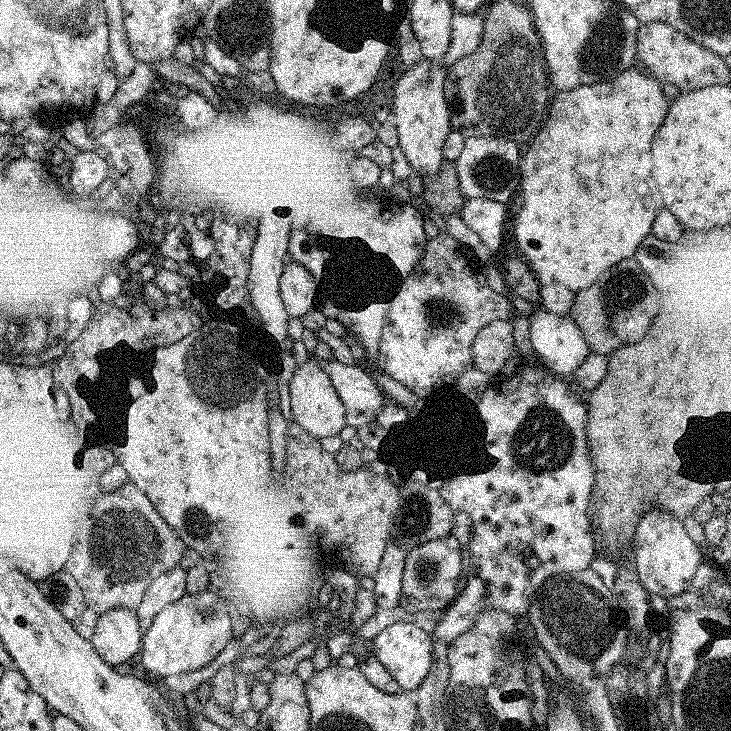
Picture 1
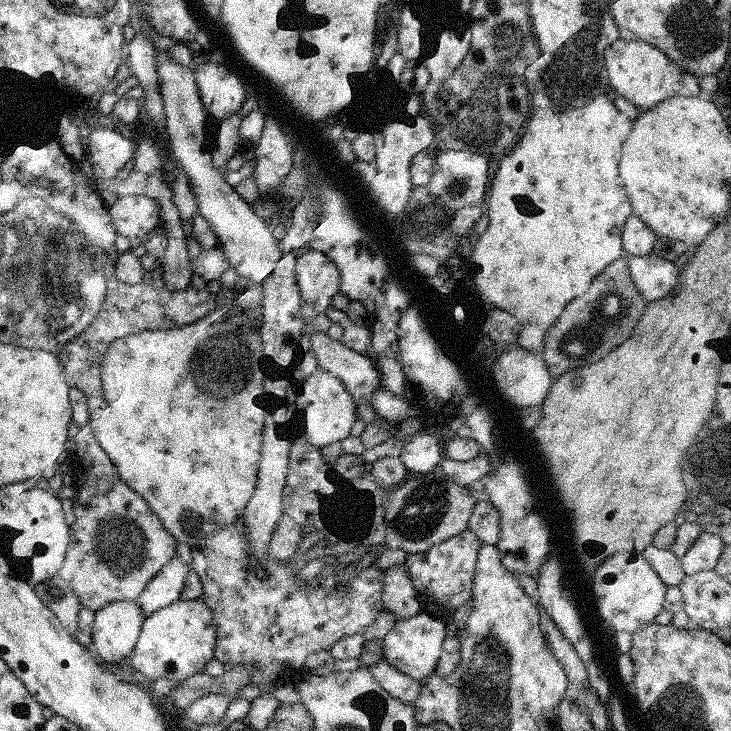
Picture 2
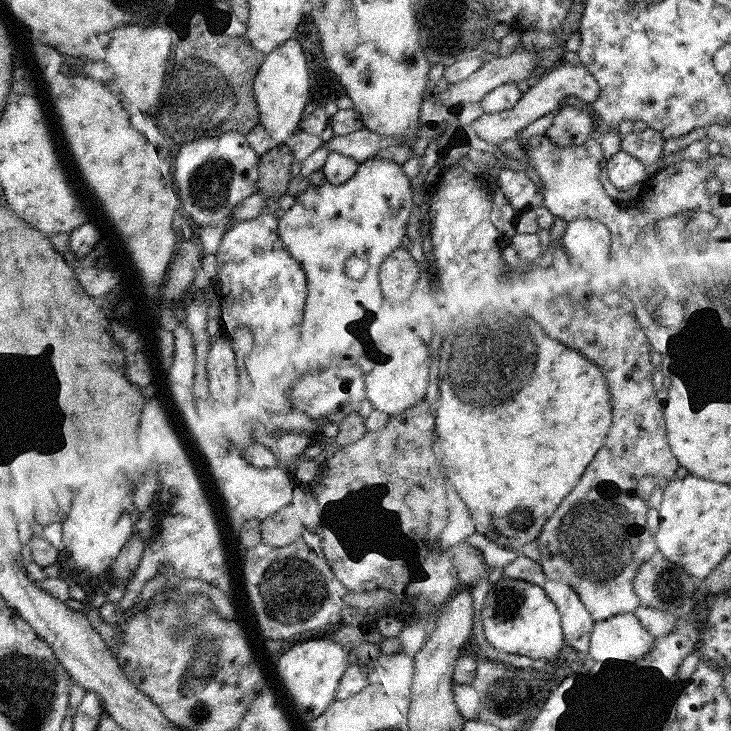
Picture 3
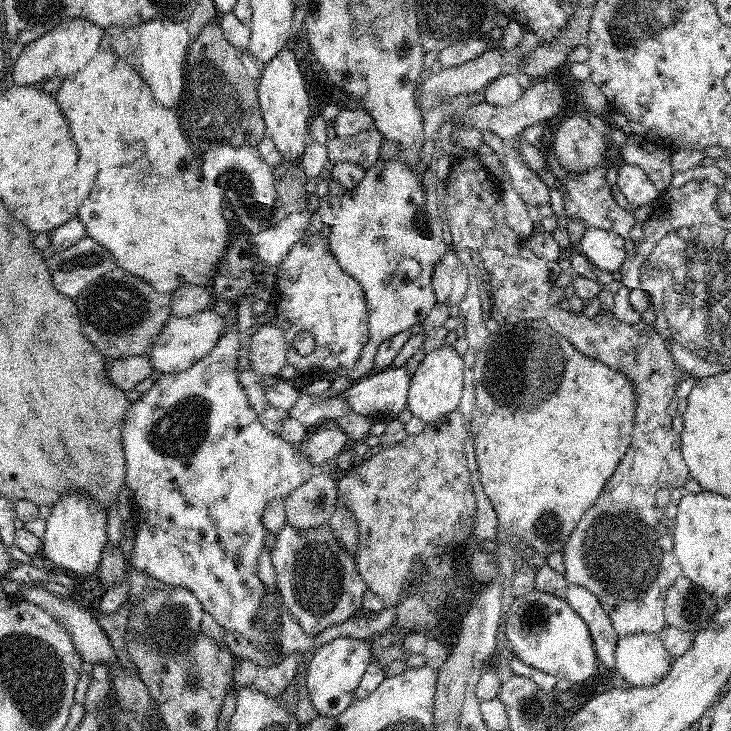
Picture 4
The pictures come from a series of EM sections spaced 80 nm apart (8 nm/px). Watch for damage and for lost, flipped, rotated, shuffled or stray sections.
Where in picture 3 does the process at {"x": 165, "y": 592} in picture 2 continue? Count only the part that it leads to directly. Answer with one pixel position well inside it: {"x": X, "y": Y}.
{"x": 576, "y": 621}

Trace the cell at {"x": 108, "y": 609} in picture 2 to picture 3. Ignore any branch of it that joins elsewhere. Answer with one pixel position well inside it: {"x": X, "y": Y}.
{"x": 623, "y": 641}

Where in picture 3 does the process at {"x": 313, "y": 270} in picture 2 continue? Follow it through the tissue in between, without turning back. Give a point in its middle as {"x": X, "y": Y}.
{"x": 399, "y": 278}

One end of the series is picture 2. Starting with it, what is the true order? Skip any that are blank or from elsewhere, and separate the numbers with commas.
2, 1, 4, 3

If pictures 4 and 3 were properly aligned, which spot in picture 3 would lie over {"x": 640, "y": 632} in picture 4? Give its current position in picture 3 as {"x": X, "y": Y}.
{"x": 612, "y": 609}

